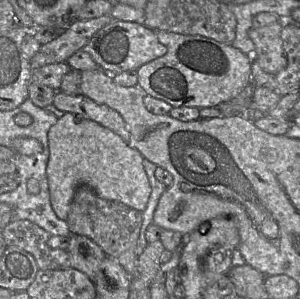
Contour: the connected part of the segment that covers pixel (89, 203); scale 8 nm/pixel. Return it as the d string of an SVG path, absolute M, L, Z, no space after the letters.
M80 185L74 194L68 219L71 234L94 241L108 258L117 261L130 279L138 277L137 242L142 224L142 212L123 203L102 199L87 185Z

